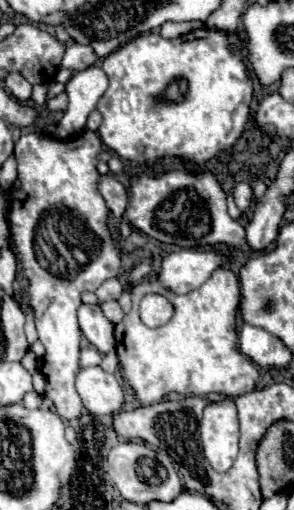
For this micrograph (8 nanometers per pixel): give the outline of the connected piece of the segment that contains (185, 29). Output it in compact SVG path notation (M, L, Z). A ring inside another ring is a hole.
M166 22L160 28L160 36L164 36L164 38L178 38L182 34L188 34L188 32L196 30L196 28L204 28L204 24L200 24L200 22L180 22L180 24Z

